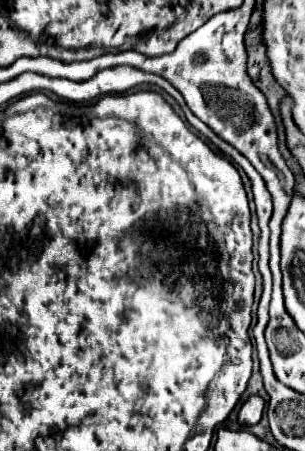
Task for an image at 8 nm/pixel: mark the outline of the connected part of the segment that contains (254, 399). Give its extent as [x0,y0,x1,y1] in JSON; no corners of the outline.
[239,395,265,427]

